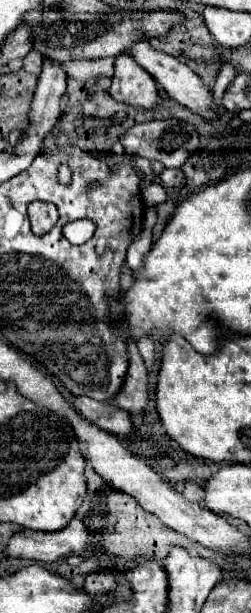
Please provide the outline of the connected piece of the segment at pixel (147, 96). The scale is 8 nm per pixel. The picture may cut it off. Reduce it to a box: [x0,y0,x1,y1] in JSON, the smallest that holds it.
[110,52,158,110]

